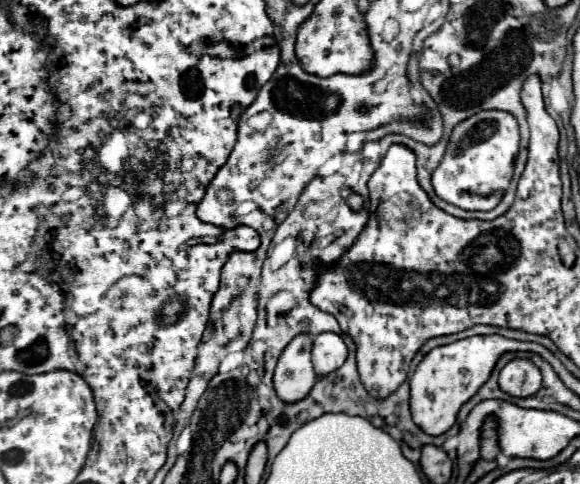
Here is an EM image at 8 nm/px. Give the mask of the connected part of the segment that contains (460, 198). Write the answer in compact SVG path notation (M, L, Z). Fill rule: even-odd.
M501 110L477 112L475 116L463 120L459 126L455 126L455 130L451 132L445 156L433 172L433 188L435 188L439 198L443 198L443 200L447 200L447 202L451 202L459 208L491 210L499 204L505 190L509 188L509 182L511 182L511 176L513 176L513 162L515 162L517 152L519 152L517 120L509 112L501 112Z

